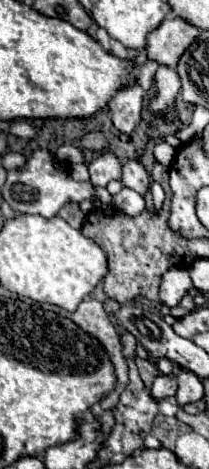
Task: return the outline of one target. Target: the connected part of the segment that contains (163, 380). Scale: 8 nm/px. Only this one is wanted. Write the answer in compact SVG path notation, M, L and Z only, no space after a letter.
M158 375L152 383L152 389L150 389L150 395L154 399L166 399L166 397L174 397L178 391L178 385L176 385L176 379L174 377L168 377L168 375Z

